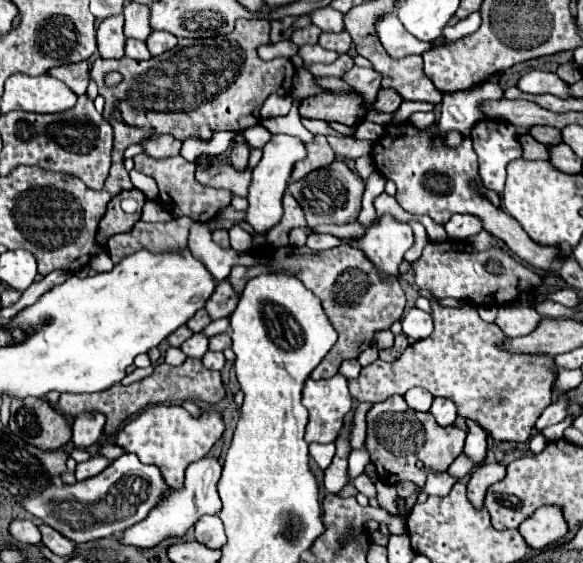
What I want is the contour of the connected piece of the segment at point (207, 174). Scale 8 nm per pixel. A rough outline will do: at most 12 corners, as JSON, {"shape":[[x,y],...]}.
{"shape":[[250,150],[250,170],[236,172],[222,160],[212,160],[208,170],[196,170],[202,186],[222,188],[246,196],[252,166],[262,150]]}

